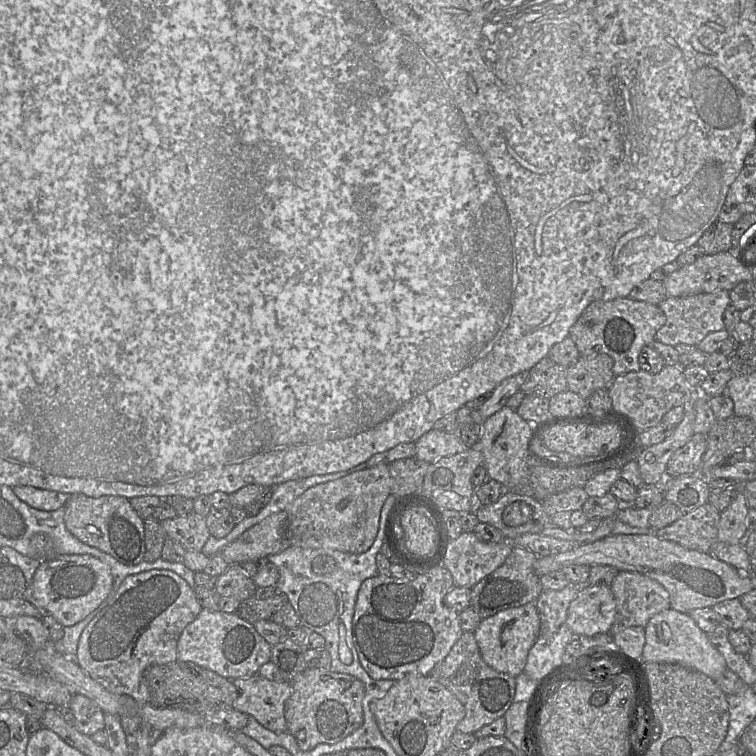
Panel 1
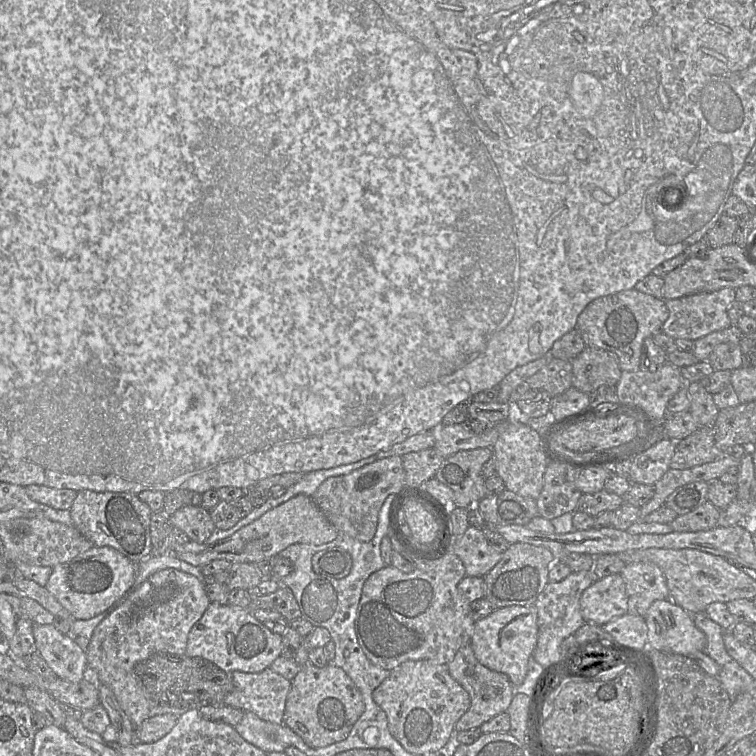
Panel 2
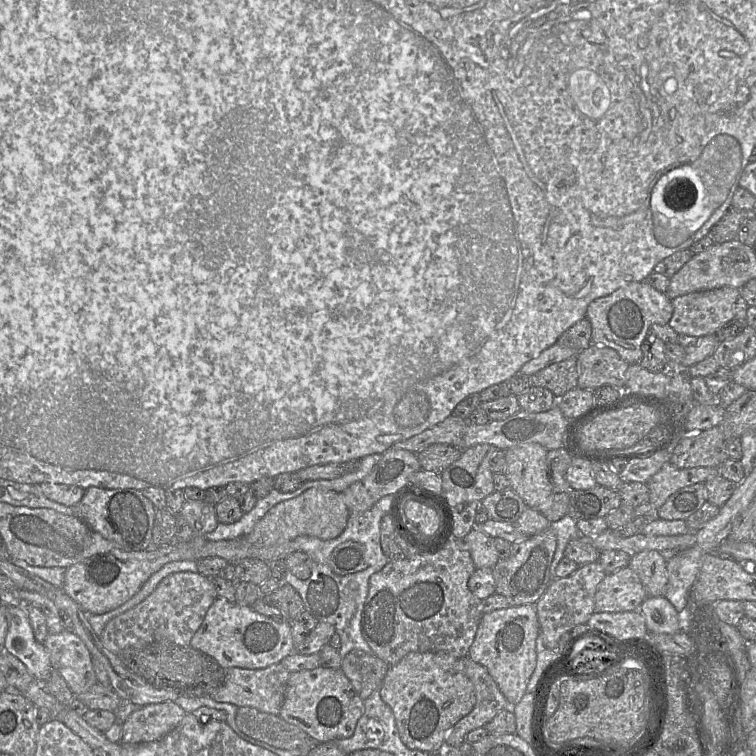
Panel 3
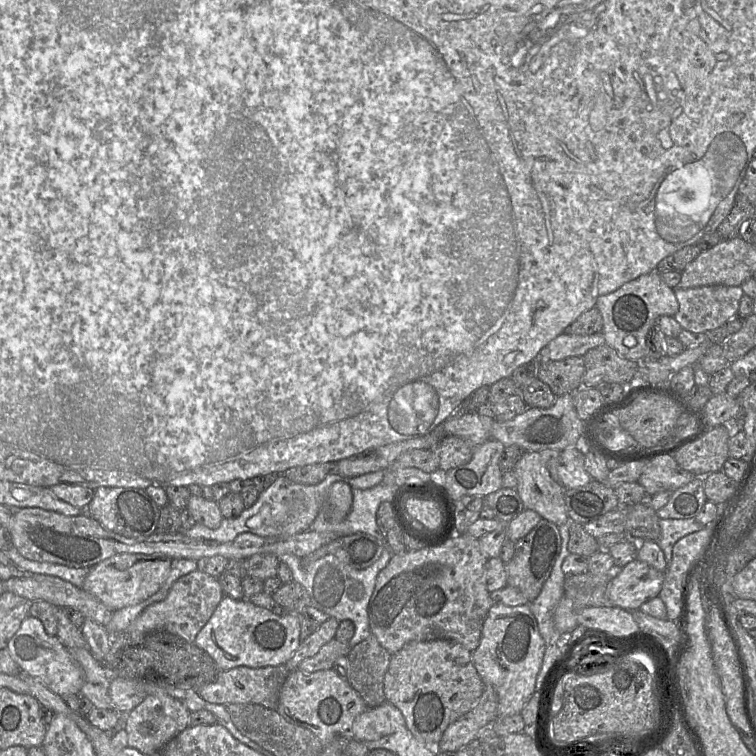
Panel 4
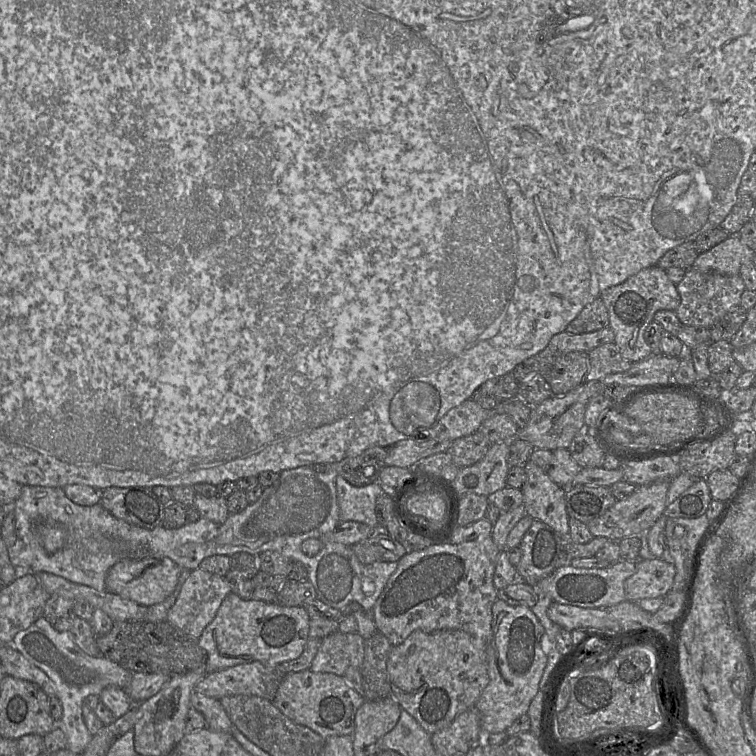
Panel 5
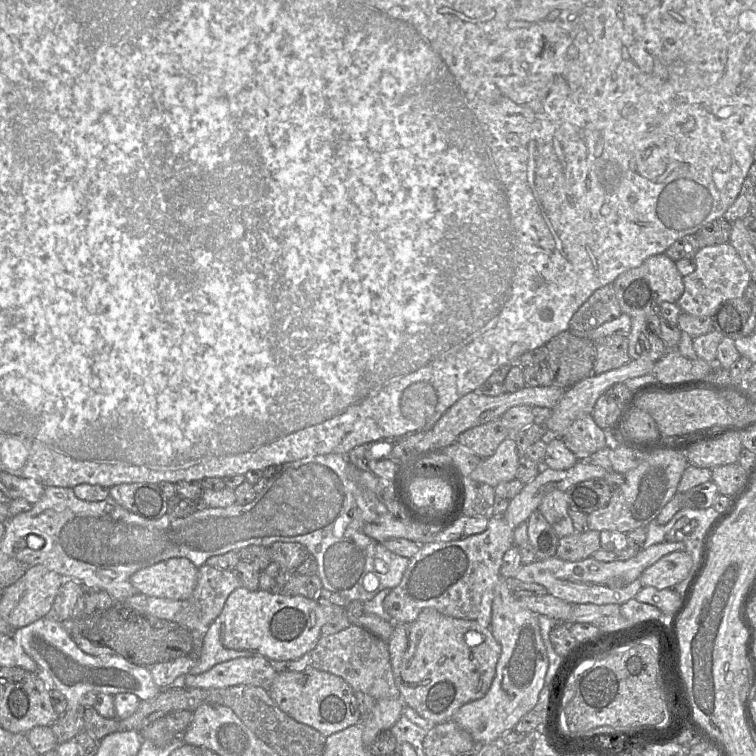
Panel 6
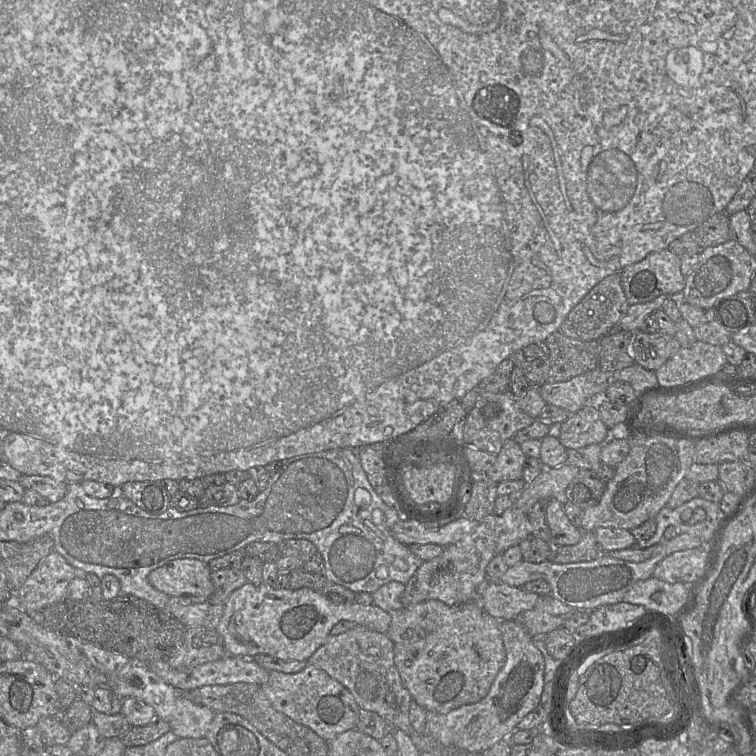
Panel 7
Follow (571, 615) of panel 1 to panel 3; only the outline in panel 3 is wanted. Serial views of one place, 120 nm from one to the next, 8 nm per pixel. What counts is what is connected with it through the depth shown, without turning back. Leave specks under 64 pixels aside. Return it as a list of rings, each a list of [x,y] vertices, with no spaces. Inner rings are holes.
[[[629,567],[607,574],[595,594],[595,612],[639,610],[648,597],[639,576]]]

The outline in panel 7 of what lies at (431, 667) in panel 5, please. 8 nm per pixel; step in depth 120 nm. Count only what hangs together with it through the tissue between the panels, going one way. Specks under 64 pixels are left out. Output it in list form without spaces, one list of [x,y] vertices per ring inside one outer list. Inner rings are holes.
[[[426,600],[400,610],[390,611],[391,623],[387,634],[394,646],[394,663],[398,669],[403,685],[410,692],[412,699],[428,712],[448,713],[466,704],[474,704],[482,700],[489,692],[491,685],[499,671],[505,664],[506,651],[503,636],[500,630],[500,621],[489,615],[480,603],[463,603],[458,605],[447,605],[440,600]]]

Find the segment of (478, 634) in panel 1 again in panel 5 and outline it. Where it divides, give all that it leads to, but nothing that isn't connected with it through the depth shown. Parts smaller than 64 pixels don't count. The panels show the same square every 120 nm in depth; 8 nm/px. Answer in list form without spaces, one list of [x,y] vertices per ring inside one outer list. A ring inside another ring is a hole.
[[[498,598],[492,614],[492,632],[487,645],[489,683],[475,703],[484,736],[506,731],[516,719],[527,714],[547,664],[541,646],[544,628],[530,607],[510,605]]]

